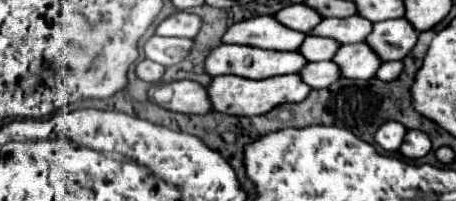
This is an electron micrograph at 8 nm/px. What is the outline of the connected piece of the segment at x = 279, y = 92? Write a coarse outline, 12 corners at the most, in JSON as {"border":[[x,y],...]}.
{"border":[[297,74],[267,80],[217,76],[207,86],[211,110],[259,116],[305,100]]}

